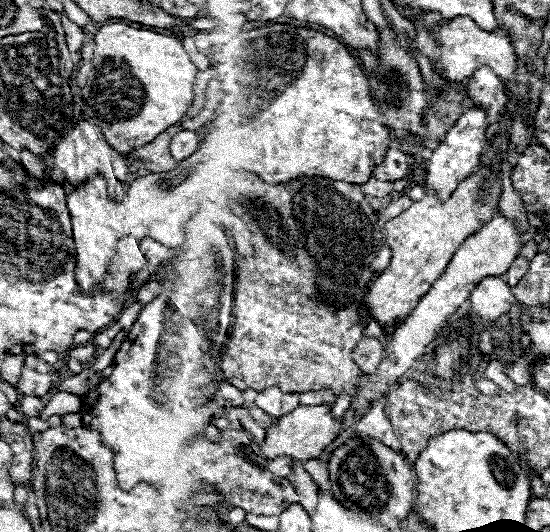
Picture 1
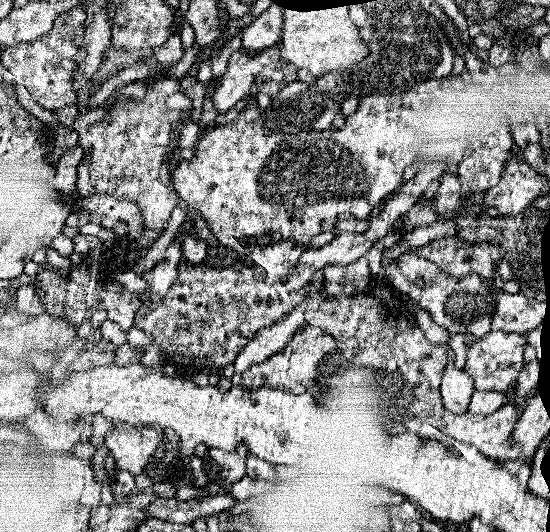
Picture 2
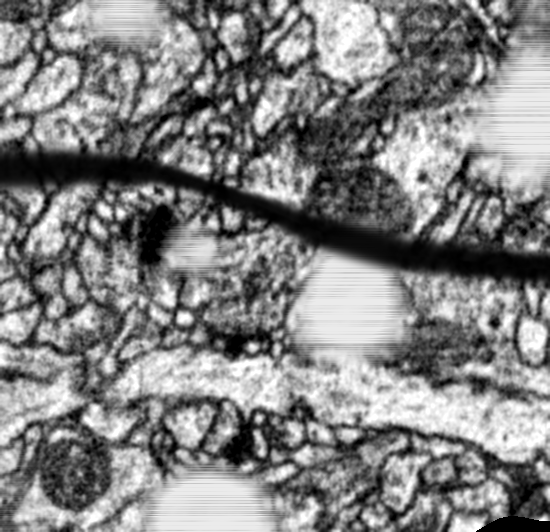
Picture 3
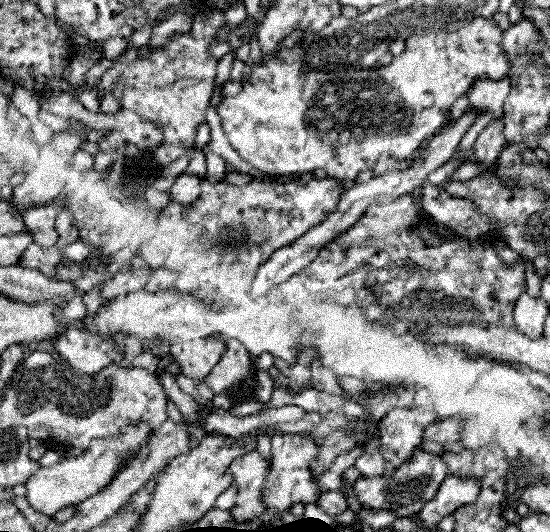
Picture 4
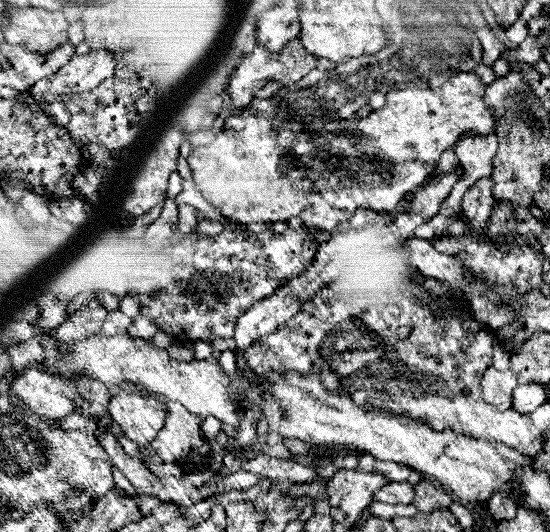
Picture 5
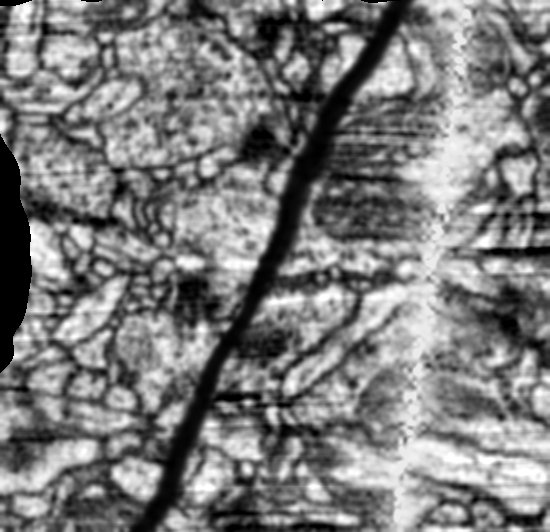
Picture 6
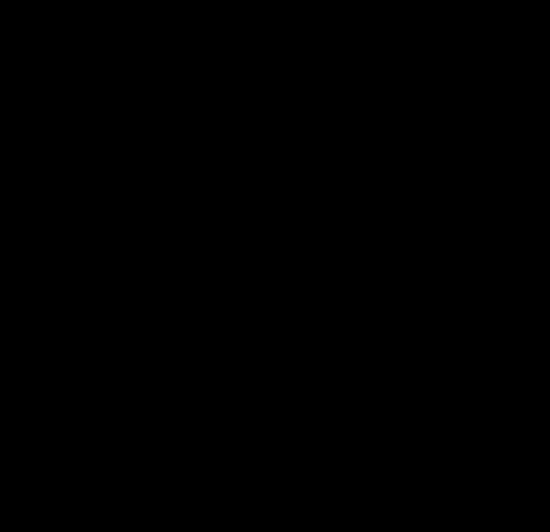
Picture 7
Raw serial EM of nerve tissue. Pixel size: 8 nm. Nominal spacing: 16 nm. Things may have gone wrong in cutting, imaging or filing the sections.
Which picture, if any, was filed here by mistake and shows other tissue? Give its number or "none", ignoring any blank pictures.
1

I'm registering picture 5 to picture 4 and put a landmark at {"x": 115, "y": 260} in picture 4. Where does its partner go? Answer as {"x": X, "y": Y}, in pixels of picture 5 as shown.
{"x": 72, "y": 302}

